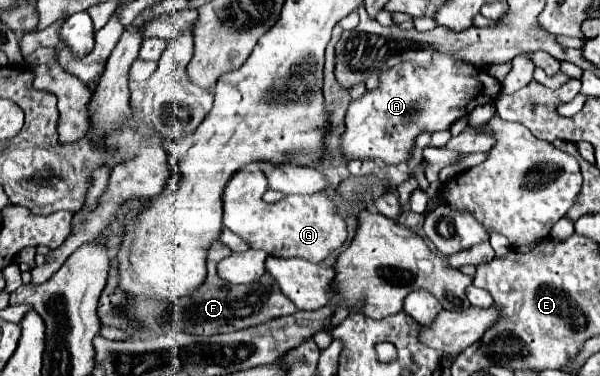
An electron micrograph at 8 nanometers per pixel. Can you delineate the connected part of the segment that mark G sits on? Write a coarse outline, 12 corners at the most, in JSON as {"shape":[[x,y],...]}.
{"shape":[[257,163],[223,193],[223,225],[283,259],[321,263],[347,239],[327,195],[265,203]]}

